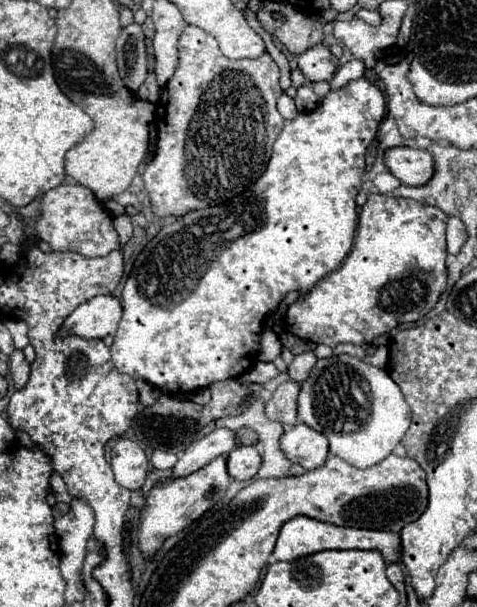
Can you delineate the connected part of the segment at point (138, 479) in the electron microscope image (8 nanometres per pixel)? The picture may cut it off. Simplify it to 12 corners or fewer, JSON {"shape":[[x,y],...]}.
{"shape":[[132,439],[112,449],[116,483],[142,489],[148,475],[144,449]]}

